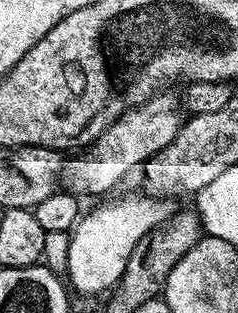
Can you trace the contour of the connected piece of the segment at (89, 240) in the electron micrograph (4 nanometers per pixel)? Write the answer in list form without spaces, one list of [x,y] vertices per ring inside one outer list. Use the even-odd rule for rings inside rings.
[[[142,196],[139,197],[123,197],[120,199],[120,201],[107,201],[104,203],[104,205],[97,206],[96,209],[92,211],[92,213],[84,212],[82,216],[80,216],[78,223],[76,223],[74,229],[71,230],[67,239],[67,268],[65,270],[65,277],[68,277],[66,277],[66,280],[69,282],[69,285],[69,280],[71,280],[72,286],[70,285],[70,288],[72,290],[75,288],[77,292],[84,293],[84,295],[87,297],[95,297],[98,295],[98,293],[104,292],[103,294],[106,294],[108,291],[113,290],[121,279],[122,273],[125,271],[126,261],[129,259],[130,255],[133,254],[133,249],[137,245],[138,241],[144,239],[145,235],[149,235],[151,231],[172,217],[172,207],[170,208],[167,205],[155,205],[159,203],[152,203],[150,200],[144,199]]]

